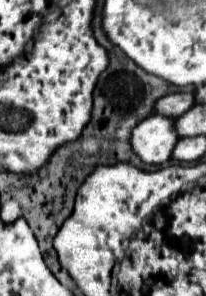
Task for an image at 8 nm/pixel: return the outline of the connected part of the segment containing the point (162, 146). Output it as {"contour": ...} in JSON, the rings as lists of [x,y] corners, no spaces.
{"contour":[[[152,114],[142,120],[130,136],[132,152],[150,166],[164,164],[170,160],[170,150],[174,148],[174,122],[172,118],[160,118],[160,114]]]}

